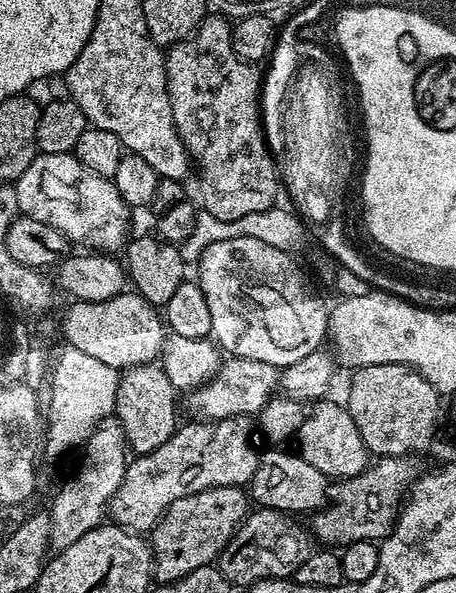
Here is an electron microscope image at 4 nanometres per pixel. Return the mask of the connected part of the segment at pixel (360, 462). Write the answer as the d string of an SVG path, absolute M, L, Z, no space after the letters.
M317 401L305 413L298 435L298 453L306 460L306 464L314 464L314 468L318 468L318 472L322 472L329 480L353 478L368 469L370 455L362 436L358 436L358 428L354 428L347 405L340 403L339 406L336 402L328 401Z

